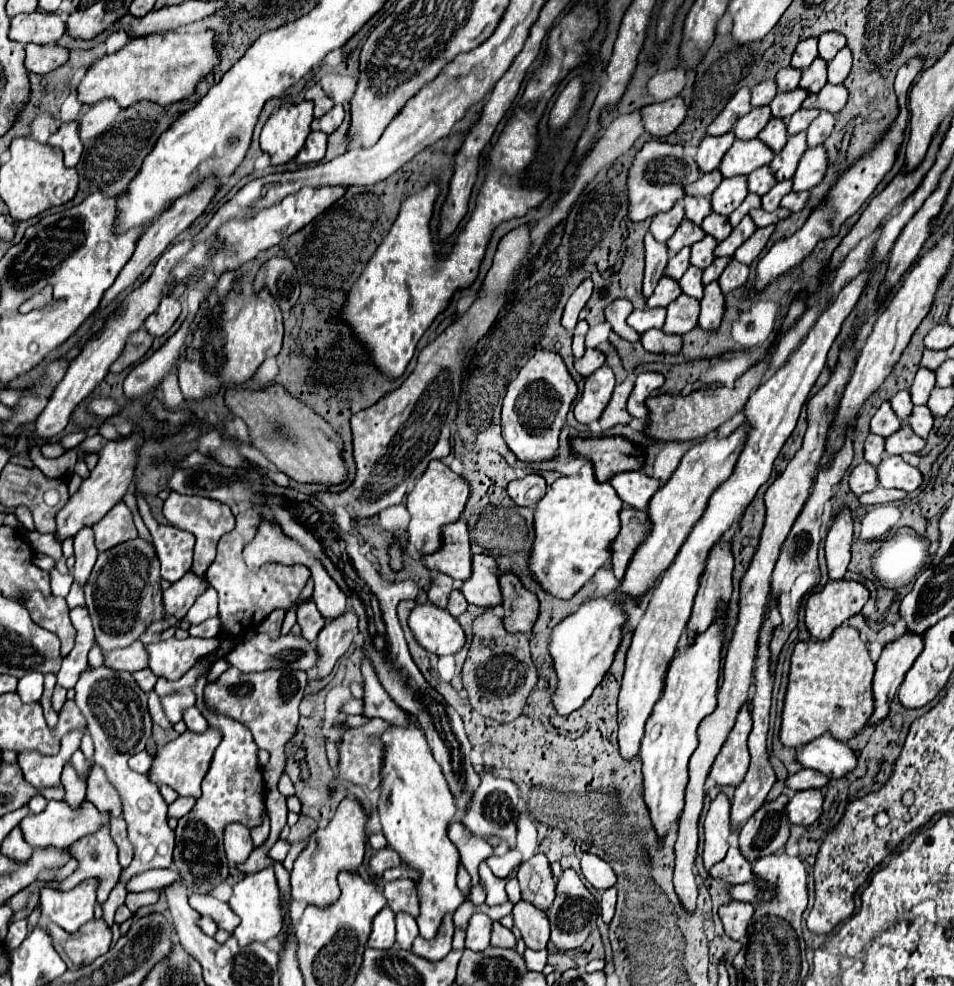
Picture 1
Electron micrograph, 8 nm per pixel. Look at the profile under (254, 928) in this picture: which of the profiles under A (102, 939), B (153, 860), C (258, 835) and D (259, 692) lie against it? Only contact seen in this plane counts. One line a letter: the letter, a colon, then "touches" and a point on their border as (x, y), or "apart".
A: apart
B: apart
C: apart
D: touches (279, 892)

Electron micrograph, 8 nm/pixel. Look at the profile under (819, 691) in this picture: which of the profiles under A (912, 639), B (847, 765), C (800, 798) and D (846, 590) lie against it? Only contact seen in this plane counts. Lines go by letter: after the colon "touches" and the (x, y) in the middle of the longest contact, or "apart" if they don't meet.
A: touches (872, 694)
B: touches (820, 736)
C: apart
D: touches (832, 632)

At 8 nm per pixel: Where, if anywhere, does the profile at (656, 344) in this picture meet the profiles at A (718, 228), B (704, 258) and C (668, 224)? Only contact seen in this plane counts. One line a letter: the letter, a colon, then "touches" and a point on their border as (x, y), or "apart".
A: apart
B: apart
C: apart

